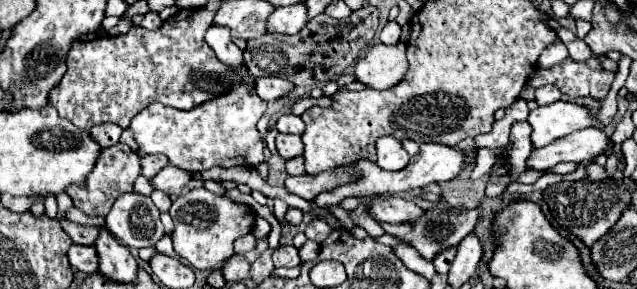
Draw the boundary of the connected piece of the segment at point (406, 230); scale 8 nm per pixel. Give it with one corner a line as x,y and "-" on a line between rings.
434,207
428,209
424,219
418,219
416,223
388,225
380,222
379,224
386,233
392,233
402,241
412,243
412,247
416,247
418,253
430,261
442,249
458,245
474,229
478,214
478,209
470,209
462,215
452,215
446,209

